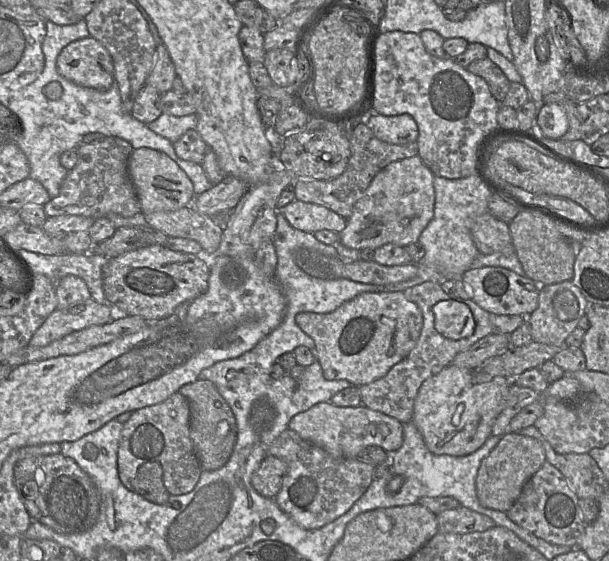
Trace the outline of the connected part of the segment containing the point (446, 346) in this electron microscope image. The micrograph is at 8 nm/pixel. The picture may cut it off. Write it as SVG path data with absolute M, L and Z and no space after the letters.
M426 281L405 290L404 294L421 310L423 324L420 337L407 357L395 364L384 377L359 387L363 406L393 417L402 424L412 422L415 398L422 383L451 364L457 354L467 350L471 345L495 331L489 316L490 313L482 309L473 299L470 299L466 300L466 303L474 317L474 332L471 336L463 339L448 339L435 329L434 322L433 307L435 304L451 297L443 291L441 285L435 281Z

